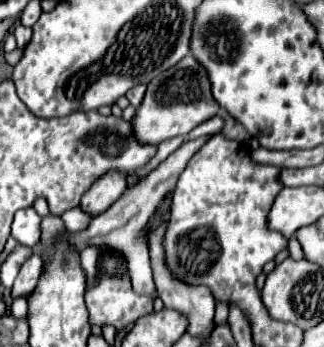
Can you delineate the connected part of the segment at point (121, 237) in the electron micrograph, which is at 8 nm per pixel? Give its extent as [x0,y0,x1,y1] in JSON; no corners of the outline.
[71,137,207,299]

